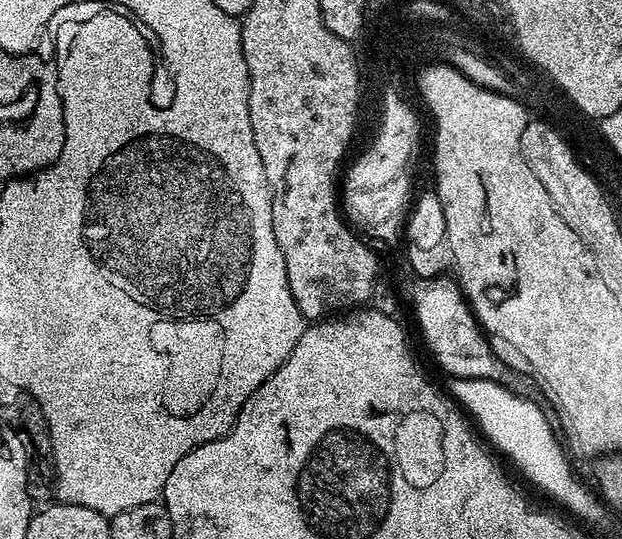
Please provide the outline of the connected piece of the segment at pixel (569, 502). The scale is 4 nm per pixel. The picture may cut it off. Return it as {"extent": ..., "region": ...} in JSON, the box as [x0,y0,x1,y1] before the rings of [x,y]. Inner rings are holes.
{"extent":[448,378,594,512],"region":[[[453,378],[448,383],[448,395],[464,409],[468,419],[475,425],[476,431],[494,449],[497,447],[539,491],[546,492],[551,499],[558,500],[563,507],[570,508],[573,512],[585,512],[592,506],[594,493],[589,493],[577,481],[577,476],[569,465],[570,457],[554,425],[549,424],[547,418],[543,418],[543,410],[539,410],[535,402],[516,396],[511,390],[490,380]]]}

